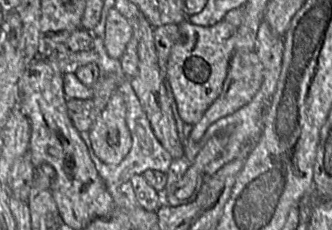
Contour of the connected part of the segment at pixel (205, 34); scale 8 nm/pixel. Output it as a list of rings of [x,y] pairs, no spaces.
[[[224,20],[209,27],[188,21],[178,26],[180,36],[170,51],[166,81],[174,95],[181,119],[185,124],[195,125],[222,92],[230,59],[236,50],[238,28]]]

